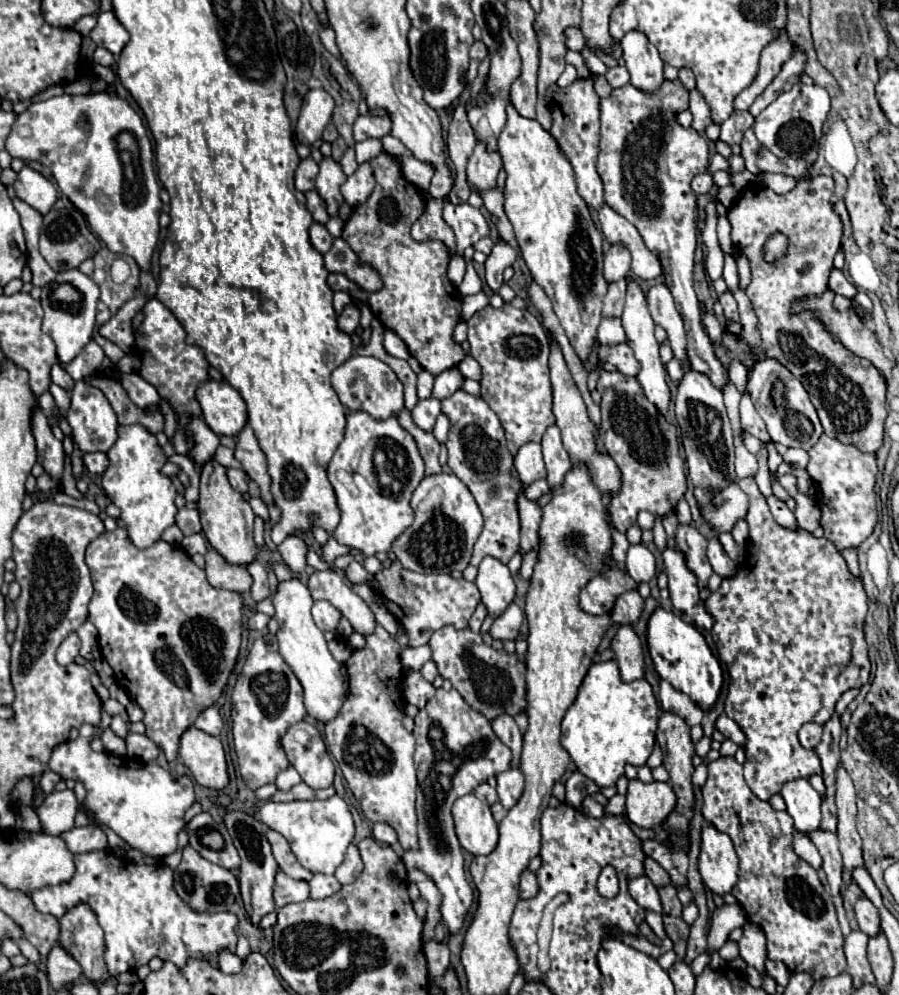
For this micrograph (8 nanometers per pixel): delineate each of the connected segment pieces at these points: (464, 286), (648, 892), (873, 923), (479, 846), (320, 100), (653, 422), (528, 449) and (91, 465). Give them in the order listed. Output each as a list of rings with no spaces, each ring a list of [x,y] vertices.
[[[473,247],[465,249],[463,256],[467,259],[466,273],[458,287],[462,296],[473,295],[482,290],[483,283],[473,266]]]
[[[645,875],[639,877],[629,877],[629,893],[631,897],[643,907],[643,909],[651,909],[655,913],[661,913],[661,903],[659,903],[659,895],[655,885],[651,883],[651,879],[647,879]]]
[[[861,897],[855,905],[855,915],[857,915],[857,923],[859,923],[859,929],[863,933],[867,933],[869,937],[875,937],[881,933],[881,919],[879,919],[879,911],[877,907],[867,899],[867,897]]]
[[[475,795],[459,797],[453,805],[455,831],[461,847],[473,855],[489,855],[497,845],[497,823],[487,803]]]
[[[311,89],[303,99],[301,115],[295,127],[297,141],[303,145],[313,145],[321,139],[321,133],[333,115],[333,107],[335,103],[325,89]]]
[[[601,371],[597,381],[601,389],[601,439],[607,453],[621,471],[621,487],[607,505],[609,525],[625,533],[637,523],[639,511],[651,511],[659,517],[675,511],[675,505],[685,497],[687,473],[685,459],[679,451],[677,427],[659,415],[659,409],[643,395],[643,387],[635,377],[619,371]]]
[[[525,443],[523,447],[519,447],[519,451],[515,455],[515,469],[517,469],[523,485],[529,485],[537,479],[545,479],[547,471],[545,471],[543,455],[541,455],[541,445]]]
[[[85,453],[83,461],[85,461],[85,467],[97,475],[101,475],[107,467],[107,455],[105,453]]]

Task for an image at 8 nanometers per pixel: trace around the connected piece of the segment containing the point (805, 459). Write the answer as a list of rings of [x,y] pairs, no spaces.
[[[787,449],[783,455],[783,461],[795,469],[805,469],[809,463],[809,453],[803,449]]]

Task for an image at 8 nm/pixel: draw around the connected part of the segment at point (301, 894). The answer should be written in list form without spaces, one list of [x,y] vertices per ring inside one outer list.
[[[277,871],[273,897],[275,897],[275,907],[277,907],[277,909],[281,909],[281,907],[287,905],[287,903],[305,901],[305,899],[309,899],[309,883],[291,879],[291,877],[285,875],[283,871]]]

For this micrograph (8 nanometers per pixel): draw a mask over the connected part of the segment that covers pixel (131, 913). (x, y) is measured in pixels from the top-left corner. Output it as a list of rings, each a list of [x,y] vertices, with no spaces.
[[[111,849],[75,855],[75,865],[77,865],[77,873],[69,883],[37,889],[35,893],[31,893],[31,899],[41,913],[51,913],[57,919],[63,917],[63,911],[69,911],[79,903],[89,905],[91,911],[97,915],[101,929],[105,931],[105,961],[111,977],[117,977],[125,971],[137,971],[141,965],[147,965],[153,957],[171,961],[179,969],[183,969],[195,953],[203,955],[203,959],[209,961],[211,967],[219,967],[219,953],[223,949],[235,953],[237,925],[239,925],[237,915],[229,911],[221,911],[219,915],[203,915],[203,911],[191,911],[191,907],[187,907],[187,903],[183,903],[183,899],[179,899],[179,895],[173,889],[171,867],[163,863],[157,865],[127,863],[125,859],[119,859],[115,853],[111,853]]]

